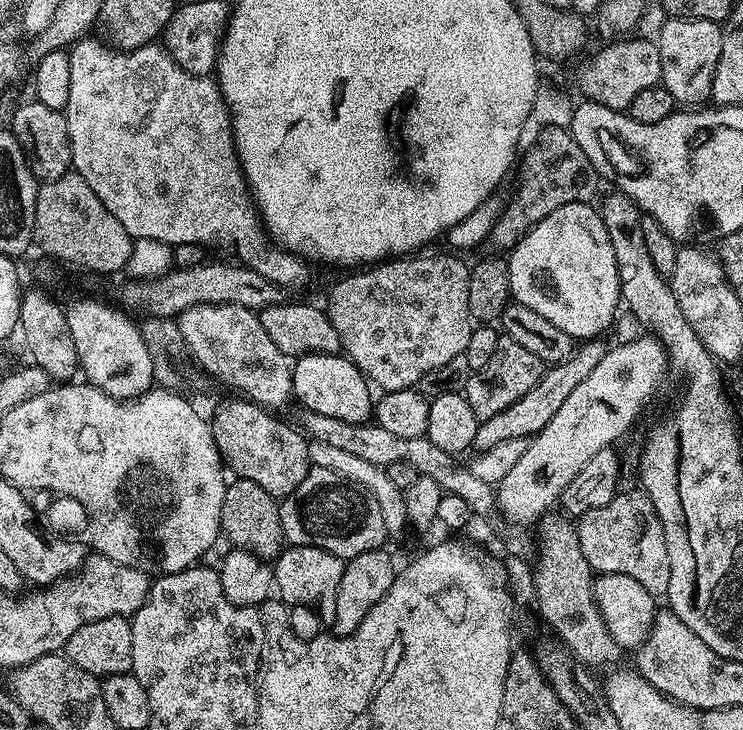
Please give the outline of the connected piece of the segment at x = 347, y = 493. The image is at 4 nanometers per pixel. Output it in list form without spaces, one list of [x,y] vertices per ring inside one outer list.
[[[309,467],[306,478],[302,478],[302,482],[298,485],[298,490],[294,490],[291,496],[283,497],[279,505],[284,539],[289,545],[310,546],[313,544],[314,547],[325,548],[339,560],[347,562],[358,554],[364,554],[366,550],[381,547],[385,543],[383,540],[389,539],[386,521],[376,499],[365,488],[347,480],[342,474],[336,474],[334,470]]]

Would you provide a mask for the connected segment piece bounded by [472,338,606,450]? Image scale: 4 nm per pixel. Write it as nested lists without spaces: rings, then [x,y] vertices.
[[[600,338],[583,341],[568,360],[551,365],[541,376],[540,381],[530,390],[526,390],[526,394],[522,394],[518,402],[506,406],[506,410],[501,410],[499,414],[494,414],[491,418],[481,420],[478,434],[474,434],[472,448],[483,450],[501,441],[511,439],[527,441],[529,438],[536,437],[546,426],[546,422],[550,422],[550,418],[558,414],[562,402],[566,402],[567,396],[574,391],[574,386],[578,386],[578,382],[582,382],[582,378],[586,378],[586,374],[590,374],[590,370],[594,370],[598,362],[602,362],[606,351],[606,344],[602,341],[603,339]]]

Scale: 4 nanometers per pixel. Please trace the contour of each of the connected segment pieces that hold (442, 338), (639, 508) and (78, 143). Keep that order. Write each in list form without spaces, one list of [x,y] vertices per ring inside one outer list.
[[[412,254],[407,258],[393,258],[387,262],[381,262],[375,266],[365,267],[363,270],[356,270],[353,276],[348,276],[345,280],[340,280],[332,288],[332,293],[328,296],[326,311],[334,330],[338,330],[340,347],[343,355],[347,356],[353,364],[358,366],[358,370],[363,376],[367,376],[369,381],[377,389],[384,392],[393,392],[403,388],[416,388],[423,376],[430,374],[430,370],[435,370],[437,366],[442,366],[450,362],[450,358],[462,356],[466,350],[466,342],[470,342],[470,334],[474,327],[474,321],[470,314],[470,278],[468,277],[470,268],[463,264],[456,256],[420,256],[424,254]]]
[[[621,491],[613,500],[606,502],[606,506],[598,506],[596,510],[579,516],[575,521],[578,546],[593,573],[626,574],[634,578],[634,582],[646,586],[654,598],[660,598],[670,586],[670,558],[666,550],[666,538],[648,493],[635,491]]]
[[[88,34],[67,49],[70,58],[70,102],[66,102],[63,114],[66,118],[66,126],[70,130],[70,154],[75,175],[81,176],[86,186],[90,186],[94,194],[98,194],[102,206],[106,206],[106,210],[110,210],[110,214],[114,214],[114,218],[118,218],[118,222],[126,226],[133,241],[154,239],[171,246],[221,244],[222,247],[236,252],[235,259],[245,268],[262,274],[262,278],[279,285],[282,290],[302,287],[308,280],[309,261],[294,252],[289,252],[287,248],[280,247],[275,242],[270,243],[270,237],[264,231],[264,221],[260,219],[259,211],[250,199],[248,181],[244,179],[244,171],[240,169],[240,159],[236,153],[236,143],[232,133],[232,116],[228,112],[224,95],[220,92],[220,85],[212,76],[195,76],[182,70],[182,66],[178,66],[178,62],[174,62],[174,58],[170,58],[168,51],[159,43],[153,42],[129,52],[121,52],[119,48],[109,46],[103,39],[95,40],[93,36]]]

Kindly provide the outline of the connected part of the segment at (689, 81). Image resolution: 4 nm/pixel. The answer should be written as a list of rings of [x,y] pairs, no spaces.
[[[690,18],[665,19],[660,28],[656,45],[662,58],[660,84],[680,106],[704,106],[711,101],[714,70],[718,66],[718,54],[722,54],[722,28],[709,20]]]

